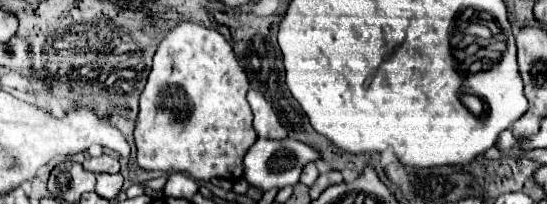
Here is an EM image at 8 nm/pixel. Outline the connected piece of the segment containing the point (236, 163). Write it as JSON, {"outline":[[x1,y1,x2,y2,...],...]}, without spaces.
{"outline":[[182,22,172,28,154,54,152,72,140,96,140,114,134,128,140,168,186,172,204,182,212,176,240,180,244,174,242,160,258,138,252,128,252,110,246,102,248,86,246,70,238,64,232,44,220,32,194,22]]}

